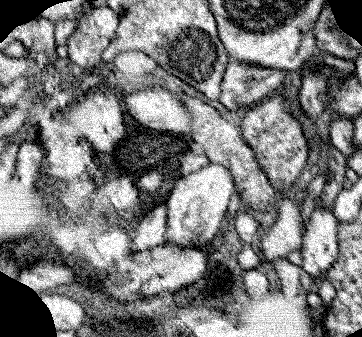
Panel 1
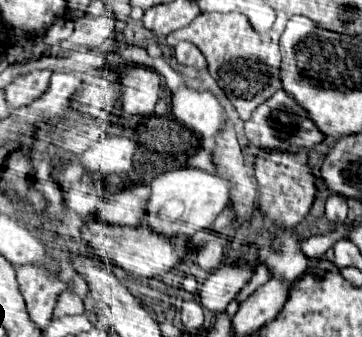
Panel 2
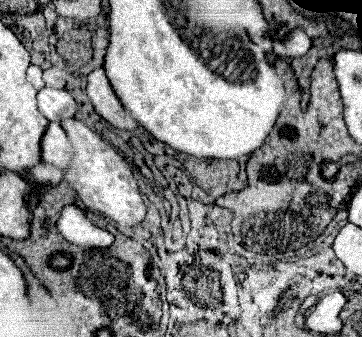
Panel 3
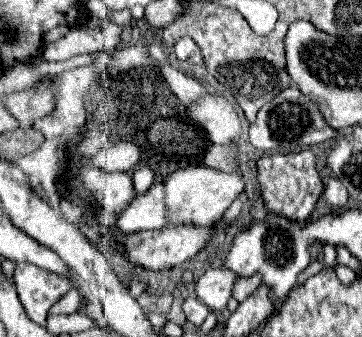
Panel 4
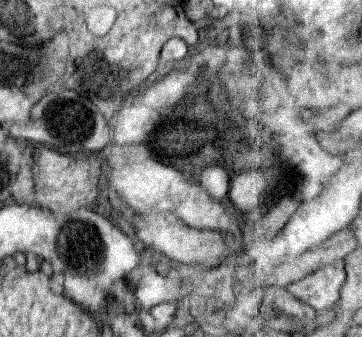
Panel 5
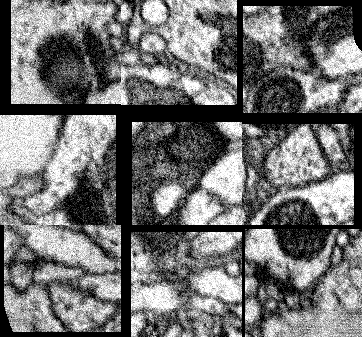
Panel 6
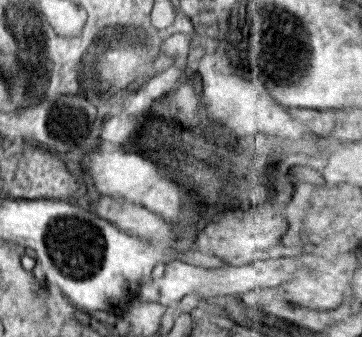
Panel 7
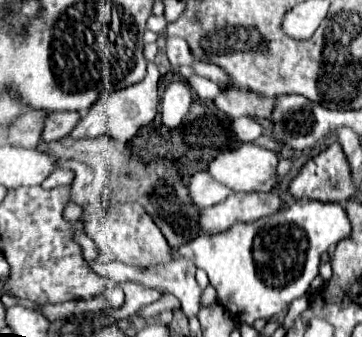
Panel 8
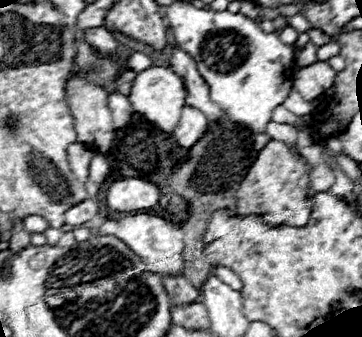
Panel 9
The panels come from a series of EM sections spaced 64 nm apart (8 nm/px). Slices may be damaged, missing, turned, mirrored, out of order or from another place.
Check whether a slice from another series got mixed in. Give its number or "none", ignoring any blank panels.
3

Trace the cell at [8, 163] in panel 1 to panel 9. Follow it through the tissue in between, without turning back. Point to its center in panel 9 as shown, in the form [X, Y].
[178, 286]

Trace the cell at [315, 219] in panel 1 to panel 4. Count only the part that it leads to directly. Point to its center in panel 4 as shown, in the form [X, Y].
[257, 307]

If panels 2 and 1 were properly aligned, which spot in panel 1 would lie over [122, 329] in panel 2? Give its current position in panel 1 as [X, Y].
[203, 336]

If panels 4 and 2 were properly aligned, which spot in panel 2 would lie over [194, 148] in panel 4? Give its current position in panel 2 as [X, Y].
[192, 146]

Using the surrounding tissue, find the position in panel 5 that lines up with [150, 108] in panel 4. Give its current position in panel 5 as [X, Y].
[211, 108]

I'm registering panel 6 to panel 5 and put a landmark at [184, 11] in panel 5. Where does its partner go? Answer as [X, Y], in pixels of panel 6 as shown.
[133, 9]

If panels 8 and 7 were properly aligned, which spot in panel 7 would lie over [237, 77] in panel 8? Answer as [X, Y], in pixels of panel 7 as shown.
[123, 77]

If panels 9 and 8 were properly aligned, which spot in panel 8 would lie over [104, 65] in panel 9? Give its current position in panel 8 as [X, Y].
[302, 130]

